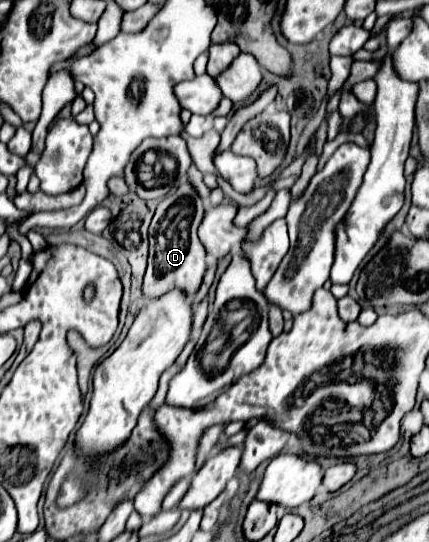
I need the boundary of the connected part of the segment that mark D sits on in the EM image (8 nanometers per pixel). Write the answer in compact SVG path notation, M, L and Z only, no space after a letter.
M182 183L172 195L164 197L158 203L158 209L150 223L150 255L148 269L142 281L142 297L146 301L158 299L160 295L166 295L172 289L180 289L188 297L198 291L206 271L206 251L196 233L202 217L202 199L188 183Z

